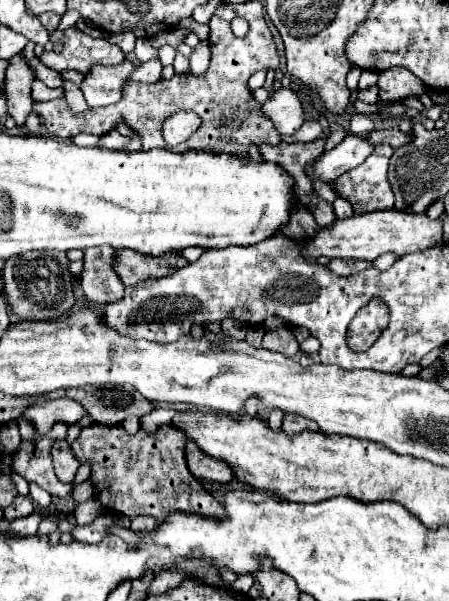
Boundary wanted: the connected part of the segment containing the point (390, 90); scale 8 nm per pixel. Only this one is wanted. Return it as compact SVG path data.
M390 68L380 72L378 88L382 102L390 102L390 100L394 102L406 96L420 96L426 92L424 84L420 84L420 78L416 78L406 68Z

